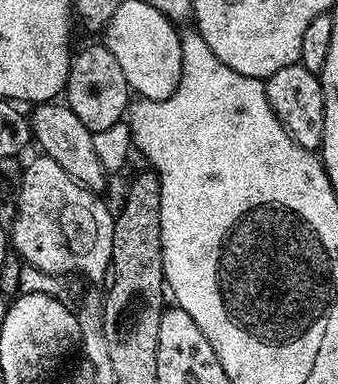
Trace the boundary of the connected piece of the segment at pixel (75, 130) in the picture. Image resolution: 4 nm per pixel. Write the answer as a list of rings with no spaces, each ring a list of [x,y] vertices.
[[[47,102],[33,105],[28,116],[33,139],[42,147],[39,149],[44,155],[54,158],[57,165],[62,166],[80,186],[97,194],[105,193],[108,173],[101,164],[100,158],[97,157],[96,148],[93,145],[95,133],[90,132],[65,103],[58,103]]]

